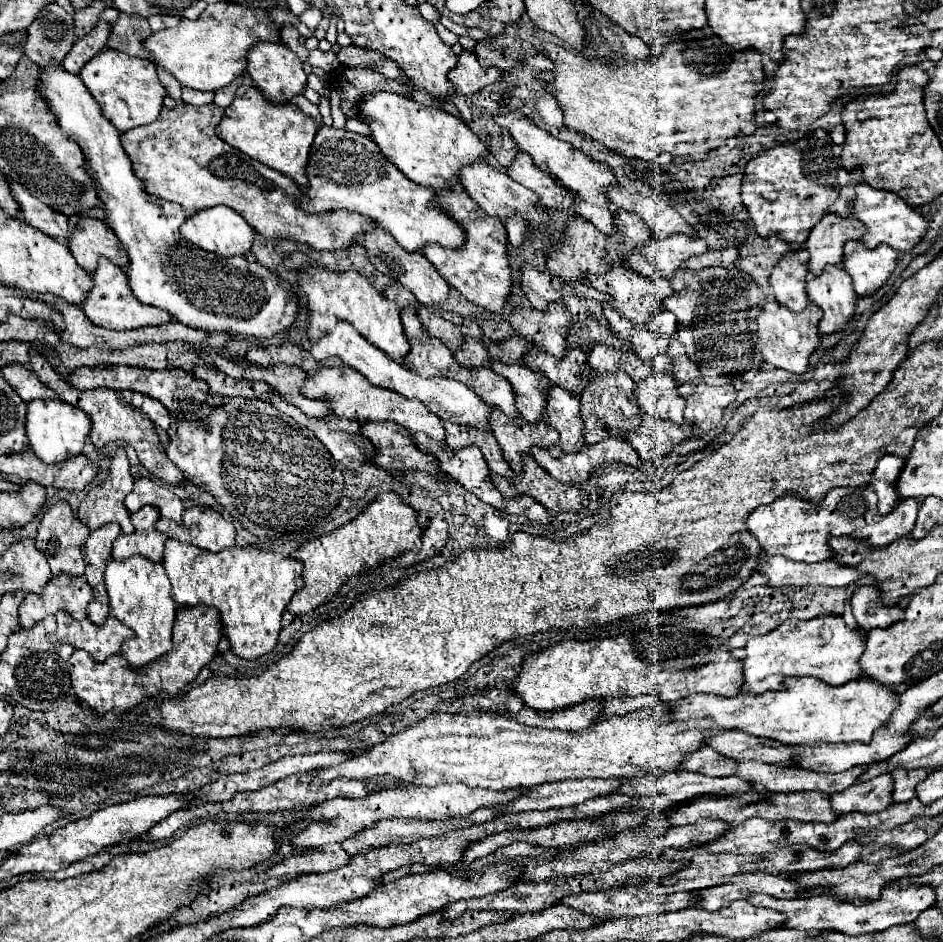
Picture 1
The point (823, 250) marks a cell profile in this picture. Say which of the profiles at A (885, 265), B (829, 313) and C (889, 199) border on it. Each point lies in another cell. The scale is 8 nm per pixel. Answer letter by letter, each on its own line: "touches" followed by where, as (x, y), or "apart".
A: touches (843, 249)
B: touches (823, 267)
C: touches (861, 222)

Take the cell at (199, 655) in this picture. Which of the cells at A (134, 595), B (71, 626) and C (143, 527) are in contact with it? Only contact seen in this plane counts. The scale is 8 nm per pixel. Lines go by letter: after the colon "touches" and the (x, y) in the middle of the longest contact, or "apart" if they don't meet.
A: touches (157, 657)
B: touches (93, 657)
C: apart

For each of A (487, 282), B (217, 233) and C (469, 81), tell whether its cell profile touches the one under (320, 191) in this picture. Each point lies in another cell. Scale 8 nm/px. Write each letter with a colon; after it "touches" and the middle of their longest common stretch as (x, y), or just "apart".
A: touches (453, 220)
B: apart
C: apart

